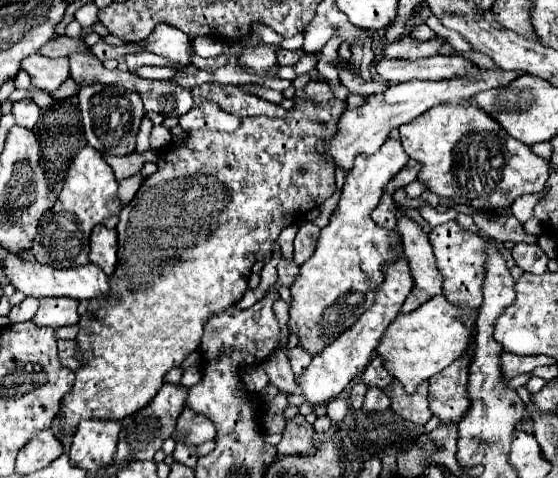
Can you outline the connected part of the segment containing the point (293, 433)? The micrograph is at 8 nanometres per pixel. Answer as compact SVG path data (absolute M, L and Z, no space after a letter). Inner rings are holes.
M296 415L286 423L282 433L282 441L278 443L280 455L314 455L314 427L304 419L304 415Z

